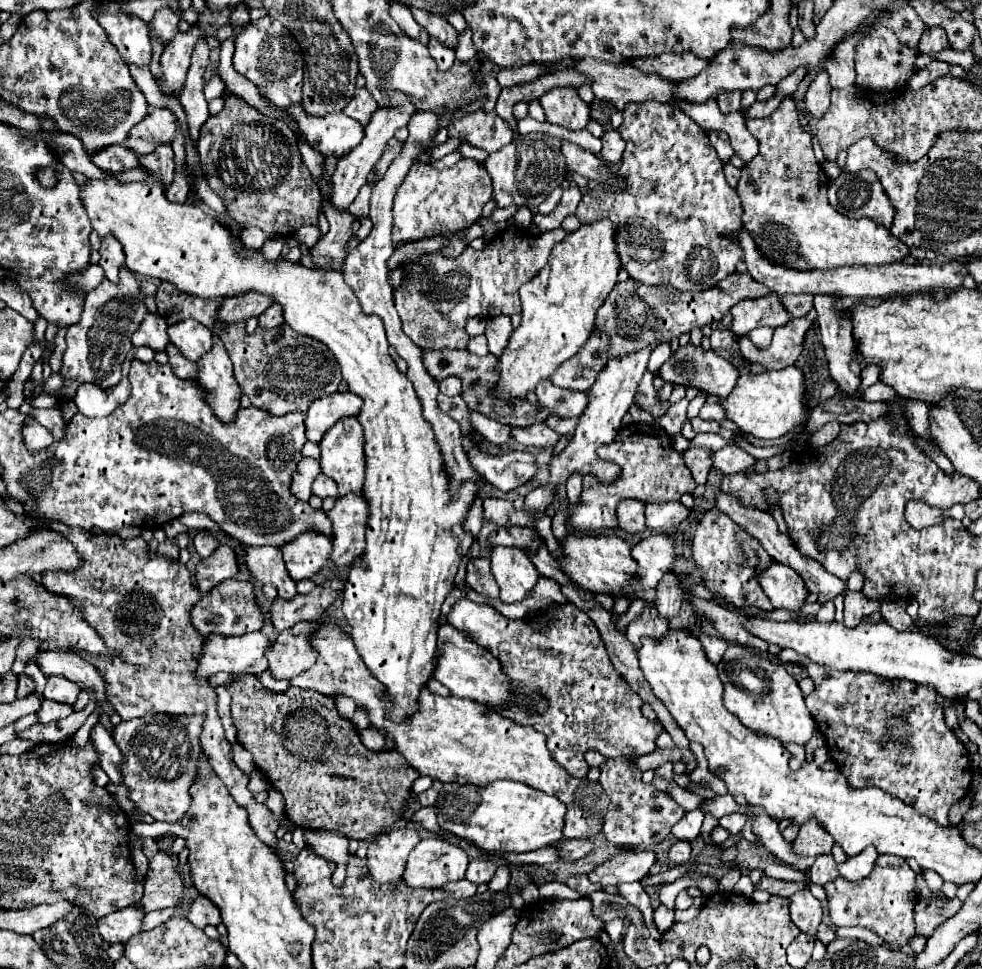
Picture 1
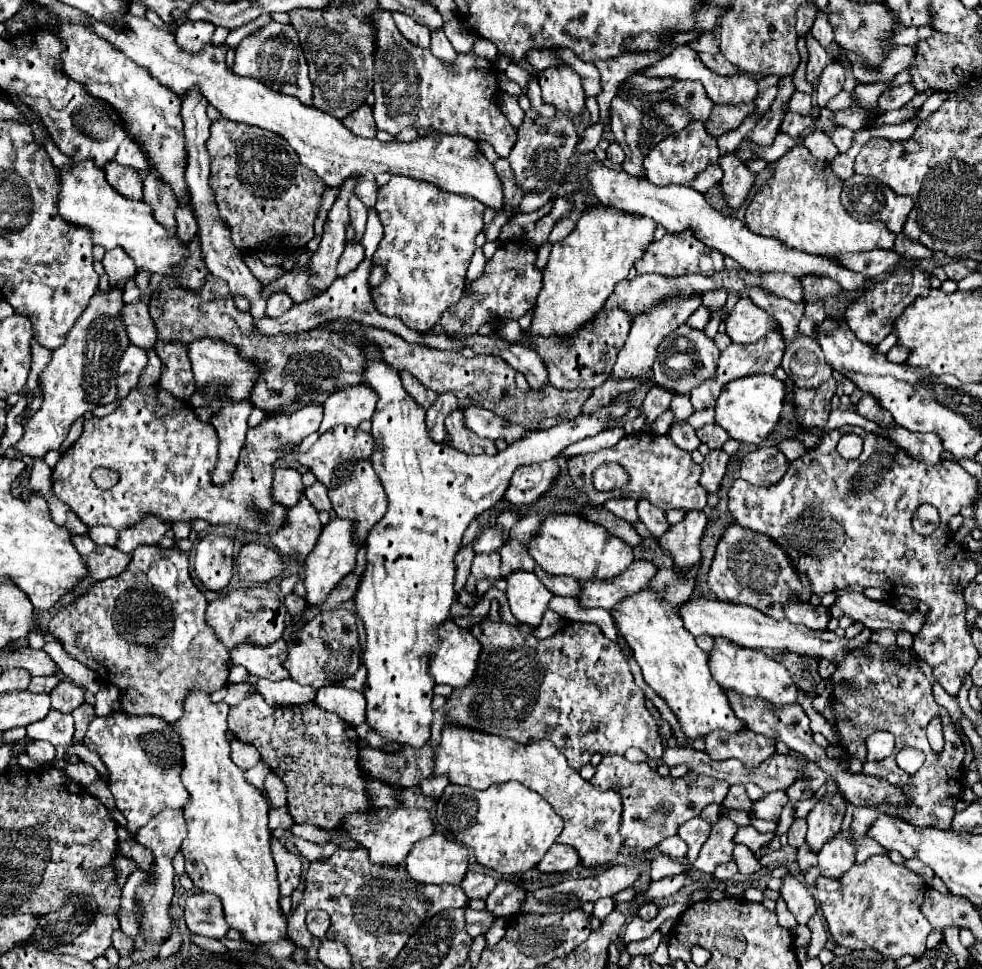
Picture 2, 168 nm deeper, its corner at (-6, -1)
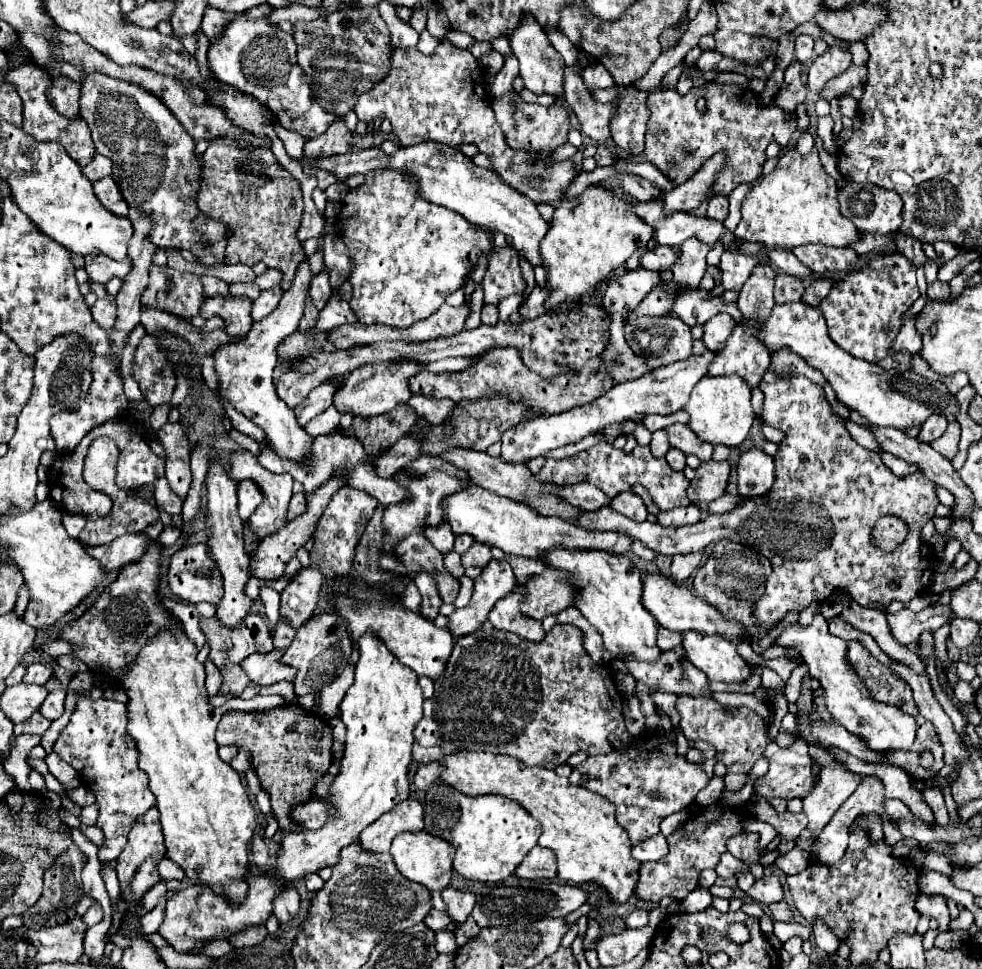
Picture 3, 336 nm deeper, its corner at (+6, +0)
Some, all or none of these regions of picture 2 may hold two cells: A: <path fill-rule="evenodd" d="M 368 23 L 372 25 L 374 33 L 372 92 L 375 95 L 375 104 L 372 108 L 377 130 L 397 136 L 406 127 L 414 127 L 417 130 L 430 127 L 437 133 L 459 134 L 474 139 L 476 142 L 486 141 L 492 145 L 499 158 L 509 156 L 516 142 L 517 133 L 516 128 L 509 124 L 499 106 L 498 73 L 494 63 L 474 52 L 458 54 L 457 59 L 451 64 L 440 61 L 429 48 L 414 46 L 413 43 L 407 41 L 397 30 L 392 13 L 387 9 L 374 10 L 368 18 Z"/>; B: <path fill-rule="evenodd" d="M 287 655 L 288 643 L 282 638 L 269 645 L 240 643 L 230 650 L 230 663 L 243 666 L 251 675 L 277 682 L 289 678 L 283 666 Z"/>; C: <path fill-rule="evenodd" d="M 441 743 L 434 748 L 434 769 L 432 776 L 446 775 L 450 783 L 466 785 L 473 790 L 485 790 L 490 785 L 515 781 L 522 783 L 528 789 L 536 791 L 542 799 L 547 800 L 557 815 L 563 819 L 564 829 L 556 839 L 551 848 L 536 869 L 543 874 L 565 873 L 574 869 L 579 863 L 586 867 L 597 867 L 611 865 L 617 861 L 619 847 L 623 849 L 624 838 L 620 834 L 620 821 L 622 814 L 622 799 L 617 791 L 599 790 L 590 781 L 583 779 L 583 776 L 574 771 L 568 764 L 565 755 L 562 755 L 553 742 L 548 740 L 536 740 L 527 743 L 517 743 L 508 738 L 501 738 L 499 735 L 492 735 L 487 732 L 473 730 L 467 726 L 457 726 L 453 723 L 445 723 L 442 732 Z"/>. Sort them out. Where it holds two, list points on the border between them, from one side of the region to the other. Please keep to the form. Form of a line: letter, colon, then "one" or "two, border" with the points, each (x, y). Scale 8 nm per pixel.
A: one
B: one
C: two, border (556, 842), (571, 845), (580, 858), (580, 862)

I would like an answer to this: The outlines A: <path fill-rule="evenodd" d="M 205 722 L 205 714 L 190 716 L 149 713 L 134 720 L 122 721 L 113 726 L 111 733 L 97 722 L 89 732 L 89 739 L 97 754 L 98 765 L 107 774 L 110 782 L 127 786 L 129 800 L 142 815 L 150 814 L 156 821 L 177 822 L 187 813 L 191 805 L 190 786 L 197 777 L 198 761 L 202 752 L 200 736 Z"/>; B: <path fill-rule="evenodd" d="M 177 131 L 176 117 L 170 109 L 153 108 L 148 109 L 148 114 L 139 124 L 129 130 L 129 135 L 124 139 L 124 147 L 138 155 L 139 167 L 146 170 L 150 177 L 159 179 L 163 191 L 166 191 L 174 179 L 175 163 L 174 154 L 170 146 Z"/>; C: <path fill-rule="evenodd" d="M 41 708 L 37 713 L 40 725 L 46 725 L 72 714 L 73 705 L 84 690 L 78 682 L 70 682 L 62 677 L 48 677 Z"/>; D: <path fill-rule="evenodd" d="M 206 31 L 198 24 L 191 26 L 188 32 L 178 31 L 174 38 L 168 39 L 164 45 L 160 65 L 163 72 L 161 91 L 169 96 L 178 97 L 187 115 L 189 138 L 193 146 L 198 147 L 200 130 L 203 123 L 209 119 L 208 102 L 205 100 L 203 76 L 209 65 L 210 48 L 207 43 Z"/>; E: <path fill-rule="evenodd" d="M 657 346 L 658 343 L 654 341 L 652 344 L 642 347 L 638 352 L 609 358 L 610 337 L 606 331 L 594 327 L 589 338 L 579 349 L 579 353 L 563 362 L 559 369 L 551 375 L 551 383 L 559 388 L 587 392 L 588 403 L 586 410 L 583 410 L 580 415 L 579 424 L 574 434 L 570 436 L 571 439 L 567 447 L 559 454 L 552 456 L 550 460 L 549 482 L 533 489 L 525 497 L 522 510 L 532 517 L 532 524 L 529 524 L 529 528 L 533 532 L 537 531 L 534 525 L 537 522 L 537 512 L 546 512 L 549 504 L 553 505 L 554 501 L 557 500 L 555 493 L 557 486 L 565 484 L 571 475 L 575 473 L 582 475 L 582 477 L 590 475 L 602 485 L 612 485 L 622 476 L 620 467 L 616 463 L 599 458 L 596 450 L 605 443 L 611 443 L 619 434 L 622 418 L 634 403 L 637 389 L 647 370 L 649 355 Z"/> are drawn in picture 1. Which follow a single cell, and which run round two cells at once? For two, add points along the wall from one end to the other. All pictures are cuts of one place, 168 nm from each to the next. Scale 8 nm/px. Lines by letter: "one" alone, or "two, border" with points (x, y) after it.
A: two, border (111, 733), (110, 736), (122, 756), (118, 768), (122, 775), (120, 782)
B: two, border (169, 144), (157, 145), (149, 153), (139, 156)
C: two, border (45, 699), (59, 702), (72, 706)
D: two, border (205, 39), (203, 38), (193, 48), (186, 76), (183, 79), (178, 96)
E: two, border (609, 358), (598, 375), (587, 392)

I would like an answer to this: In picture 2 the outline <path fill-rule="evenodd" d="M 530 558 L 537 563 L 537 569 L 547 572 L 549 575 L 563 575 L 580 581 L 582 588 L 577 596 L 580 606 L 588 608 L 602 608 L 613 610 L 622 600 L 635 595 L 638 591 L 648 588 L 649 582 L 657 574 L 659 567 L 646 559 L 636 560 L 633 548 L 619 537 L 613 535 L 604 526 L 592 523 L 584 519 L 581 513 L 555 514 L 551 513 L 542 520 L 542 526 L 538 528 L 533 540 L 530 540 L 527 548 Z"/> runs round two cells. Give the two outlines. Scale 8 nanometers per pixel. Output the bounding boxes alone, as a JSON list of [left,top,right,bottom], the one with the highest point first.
[[527,513,636,581],[577,559,660,610]]

